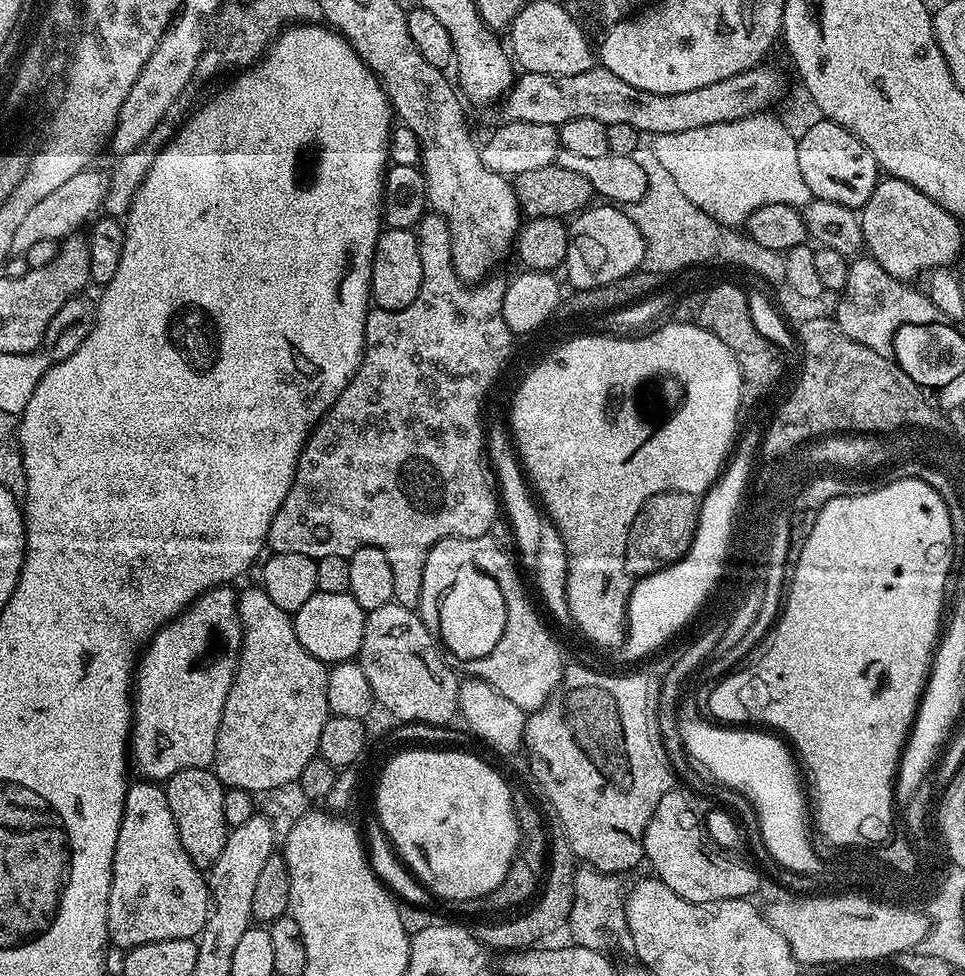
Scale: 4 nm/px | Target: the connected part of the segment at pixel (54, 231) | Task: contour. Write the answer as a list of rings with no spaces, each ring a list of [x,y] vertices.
[[[85,170],[74,174],[70,182],[62,182],[62,186],[58,186],[58,190],[53,190],[51,194],[46,194],[42,202],[34,202],[30,214],[26,214],[26,219],[18,225],[18,231],[14,234],[13,253],[27,254],[30,246],[35,246],[43,240],[63,242],[77,233],[84,223],[87,225],[97,215],[96,211],[99,213],[103,209],[104,199],[108,193],[108,177],[103,171],[92,171]]]

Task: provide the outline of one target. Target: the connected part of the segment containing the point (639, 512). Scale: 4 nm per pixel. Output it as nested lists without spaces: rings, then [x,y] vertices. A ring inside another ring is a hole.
[[[659,488],[653,490],[649,496],[644,496],[644,500],[640,500],[640,508],[636,508],[636,516],[628,520],[628,532],[624,532],[624,548],[620,548],[620,563],[624,560],[632,560],[632,572],[644,572],[644,568],[640,568],[636,560],[672,560],[672,556],[685,556],[695,540],[692,536],[692,504],[696,504],[696,500],[692,500],[692,496],[696,496],[696,492],[704,492],[705,489]],[[664,500],[668,500],[668,508],[684,508],[684,504],[688,504],[688,512],[668,512],[668,520],[664,520]],[[676,516],[684,520],[680,528],[676,528]]]

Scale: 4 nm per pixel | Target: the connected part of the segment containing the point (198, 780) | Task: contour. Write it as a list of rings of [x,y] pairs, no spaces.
[[[212,768],[178,770],[178,774],[167,780],[164,788],[170,814],[174,814],[174,822],[178,826],[178,838],[182,838],[182,850],[190,854],[201,870],[211,869],[212,864],[218,862],[218,854],[222,854],[222,846],[226,846],[230,827],[223,809],[225,791]]]

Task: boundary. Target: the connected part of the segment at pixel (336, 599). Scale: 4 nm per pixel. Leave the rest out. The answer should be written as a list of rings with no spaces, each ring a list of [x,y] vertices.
[[[316,591],[292,616],[294,634],[298,634],[298,642],[306,646],[314,658],[318,658],[326,666],[343,664],[345,660],[356,660],[360,655],[362,634],[364,633],[365,611],[347,592],[342,594],[326,594]]]

